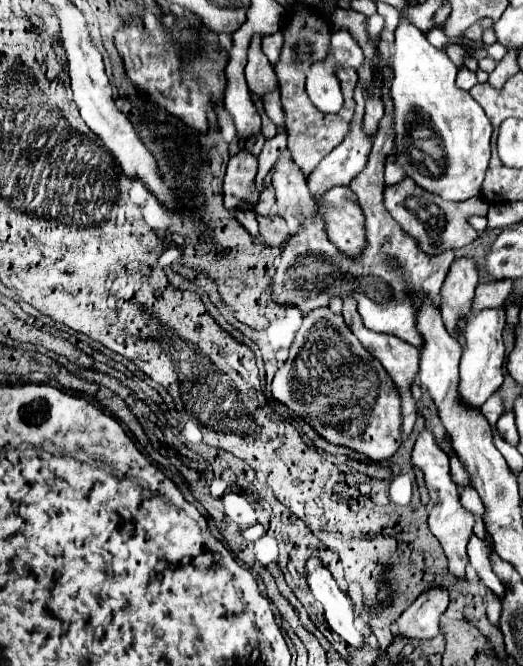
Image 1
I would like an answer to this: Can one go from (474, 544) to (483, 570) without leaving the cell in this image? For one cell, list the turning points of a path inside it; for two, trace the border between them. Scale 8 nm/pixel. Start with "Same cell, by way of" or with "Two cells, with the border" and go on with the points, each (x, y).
Same cell, by way of (479, 557)

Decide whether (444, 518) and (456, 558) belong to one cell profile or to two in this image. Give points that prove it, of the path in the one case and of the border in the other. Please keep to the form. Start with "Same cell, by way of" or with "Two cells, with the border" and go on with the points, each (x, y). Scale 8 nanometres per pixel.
Same cell, by way of (449, 538)

